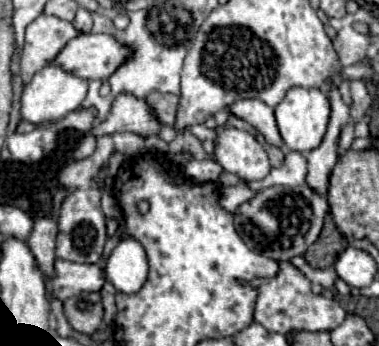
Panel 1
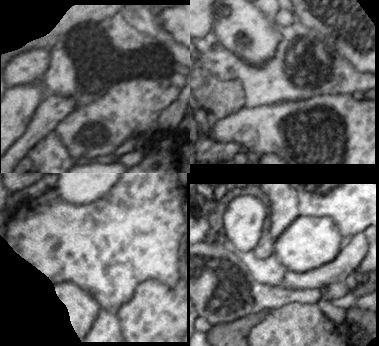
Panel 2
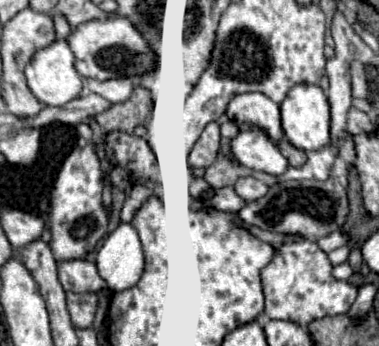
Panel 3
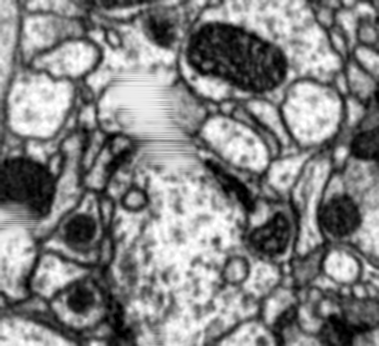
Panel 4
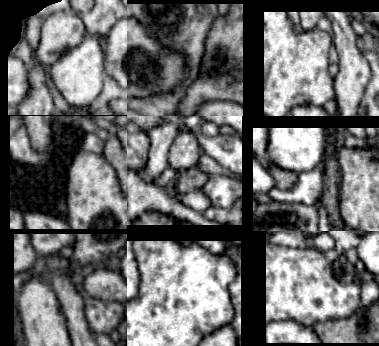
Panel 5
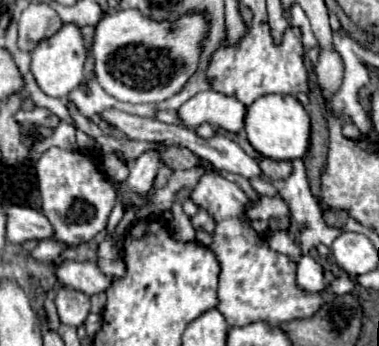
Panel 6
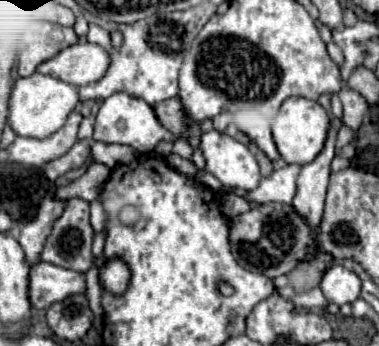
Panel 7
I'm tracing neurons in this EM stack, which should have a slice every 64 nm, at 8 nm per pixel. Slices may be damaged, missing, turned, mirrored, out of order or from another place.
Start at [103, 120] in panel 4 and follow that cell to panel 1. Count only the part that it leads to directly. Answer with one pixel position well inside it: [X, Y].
[128, 115]

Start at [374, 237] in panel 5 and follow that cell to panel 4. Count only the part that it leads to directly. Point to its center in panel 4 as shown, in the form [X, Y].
[341, 266]

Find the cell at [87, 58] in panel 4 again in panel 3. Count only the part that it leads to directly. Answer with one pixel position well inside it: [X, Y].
[108, 49]

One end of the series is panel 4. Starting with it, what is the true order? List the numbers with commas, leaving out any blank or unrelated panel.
4, 7, 1, 2, 3, 5, 6

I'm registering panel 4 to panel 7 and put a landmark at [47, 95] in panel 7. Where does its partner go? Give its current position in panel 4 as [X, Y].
[49, 90]

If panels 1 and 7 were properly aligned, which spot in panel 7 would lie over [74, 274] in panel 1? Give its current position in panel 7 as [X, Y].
[63, 280]

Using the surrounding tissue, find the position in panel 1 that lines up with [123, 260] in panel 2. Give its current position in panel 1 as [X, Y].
[214, 286]

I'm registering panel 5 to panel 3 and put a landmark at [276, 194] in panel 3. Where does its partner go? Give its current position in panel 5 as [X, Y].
[258, 212]

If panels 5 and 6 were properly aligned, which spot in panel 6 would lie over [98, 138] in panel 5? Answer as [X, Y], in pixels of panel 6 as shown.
[69, 138]

